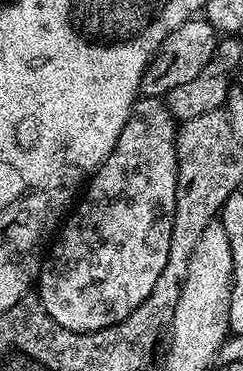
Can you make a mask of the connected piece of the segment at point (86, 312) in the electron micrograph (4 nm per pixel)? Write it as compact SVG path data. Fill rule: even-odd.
M163 97L137 98L132 117L122 128L122 136L118 136L116 149L88 179L82 197L65 217L43 259L38 279L40 303L62 328L75 334L96 334L116 327L154 292L154 284L158 284L158 276L162 276L170 256L170 234L174 228L177 129L178 122Z

